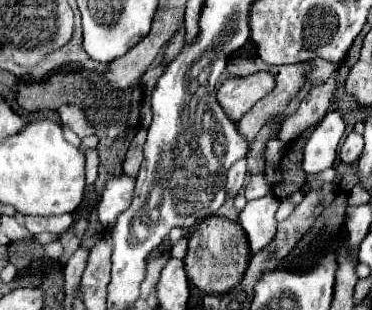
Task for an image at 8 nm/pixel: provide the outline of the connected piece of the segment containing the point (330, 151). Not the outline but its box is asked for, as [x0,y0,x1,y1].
[303,112,345,172]

